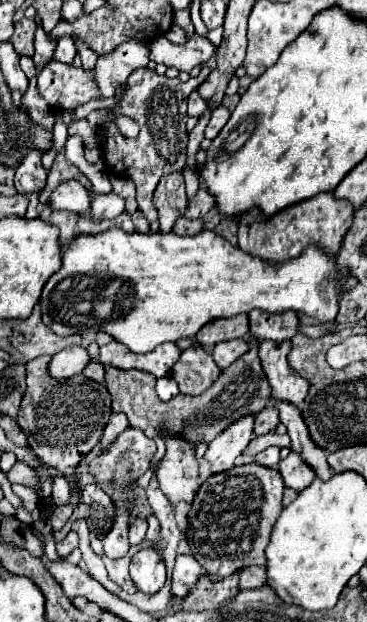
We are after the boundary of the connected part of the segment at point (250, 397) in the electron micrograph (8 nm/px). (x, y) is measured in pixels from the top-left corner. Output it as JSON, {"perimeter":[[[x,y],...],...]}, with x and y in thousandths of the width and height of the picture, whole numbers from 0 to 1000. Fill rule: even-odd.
{"perimeter":[[[676,540],[681,566],[616,592],[599,608],[545,637],[485,633],[480,640],[441,646],[425,637],[414,601],[381,595],[316,595],[311,588],[283,588],[283,614],[305,637],[305,662],[332,662],[349,669],[360,688],[403,691],[420,688],[431,698],[452,695],[458,701],[485,701],[518,717],[545,711],[578,711],[599,695],[610,695],[632,678],[649,678],[665,669],[703,666],[730,650],[730,611],[719,608],[714,588],[703,582],[703,547]]]}

